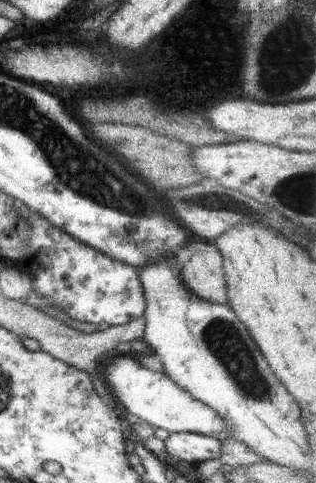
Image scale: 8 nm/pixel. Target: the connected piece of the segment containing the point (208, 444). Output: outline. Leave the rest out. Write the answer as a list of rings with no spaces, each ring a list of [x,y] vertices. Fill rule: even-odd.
[[[171,433],[165,440],[165,448],[171,460],[164,462],[171,467],[181,463],[192,466],[221,456],[221,442],[198,433]]]

